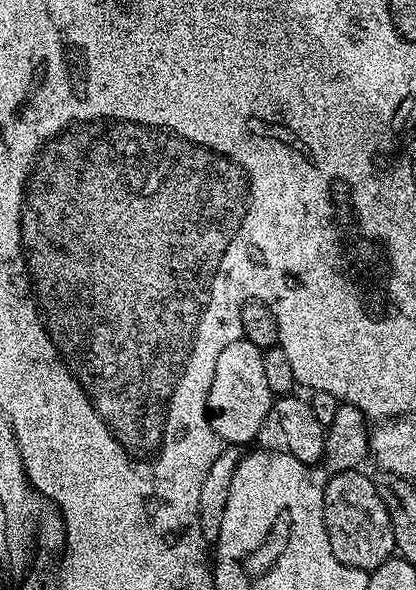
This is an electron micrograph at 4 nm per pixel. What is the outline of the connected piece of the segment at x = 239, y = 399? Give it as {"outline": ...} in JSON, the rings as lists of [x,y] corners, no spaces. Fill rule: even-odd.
{"outline":[[[244,339],[227,343],[227,348],[215,363],[215,379],[211,383],[211,391],[207,399],[209,426],[215,431],[215,435],[229,447],[242,447],[241,445],[247,444],[248,441],[255,440],[257,432],[264,427],[265,420],[270,420],[274,400],[275,395],[271,387],[267,387],[267,379],[263,372],[263,350],[255,343]]]}

